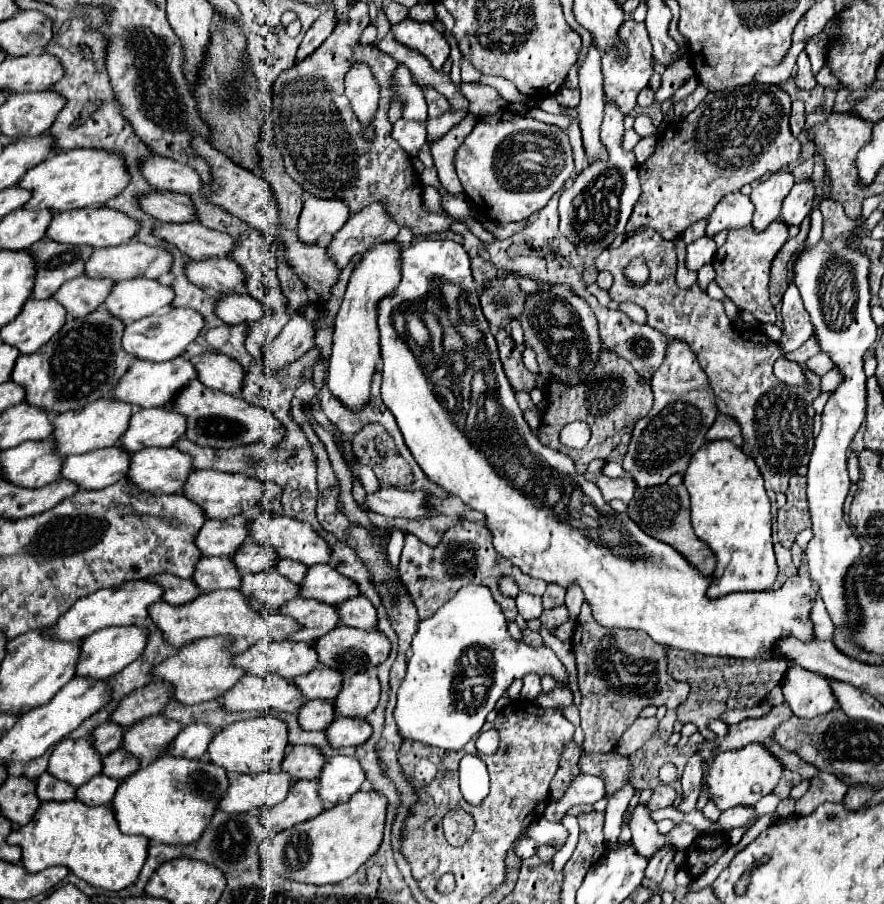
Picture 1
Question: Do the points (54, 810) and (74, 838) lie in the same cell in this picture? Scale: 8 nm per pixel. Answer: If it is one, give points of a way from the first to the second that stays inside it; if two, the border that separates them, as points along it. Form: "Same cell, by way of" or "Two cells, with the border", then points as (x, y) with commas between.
Same cell, by way of (44, 814), (56, 833)

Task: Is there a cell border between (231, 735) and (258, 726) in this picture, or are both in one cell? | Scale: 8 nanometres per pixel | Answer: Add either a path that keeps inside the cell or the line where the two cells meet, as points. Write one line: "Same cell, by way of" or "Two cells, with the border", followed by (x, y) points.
Same cell, by way of (245, 731)

